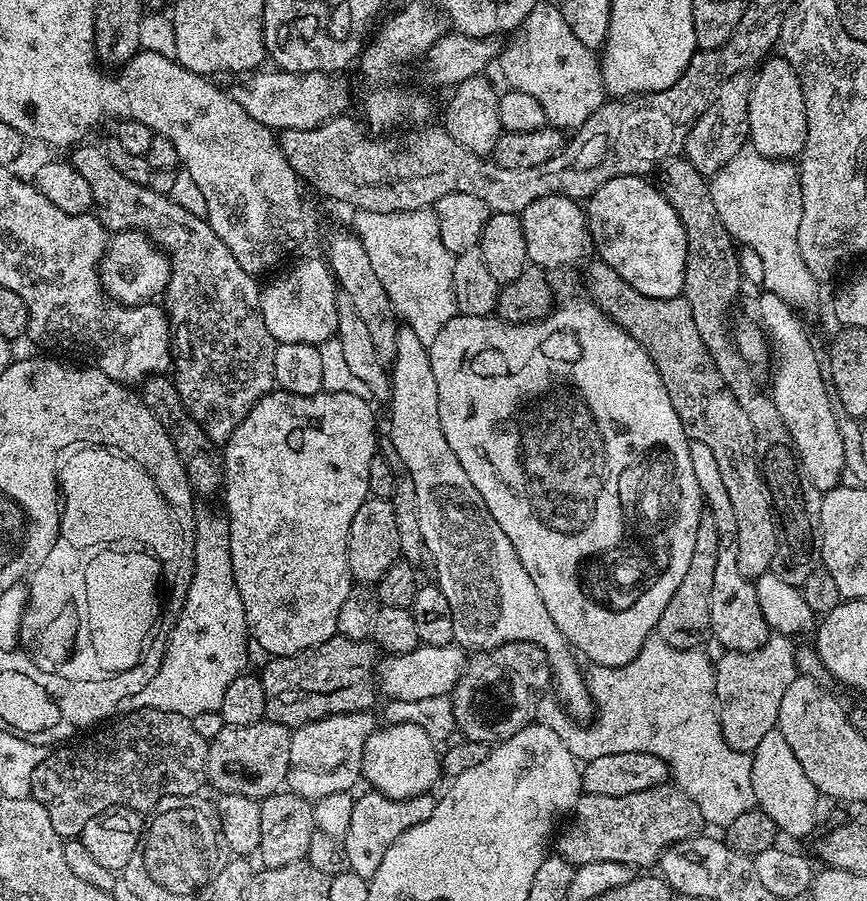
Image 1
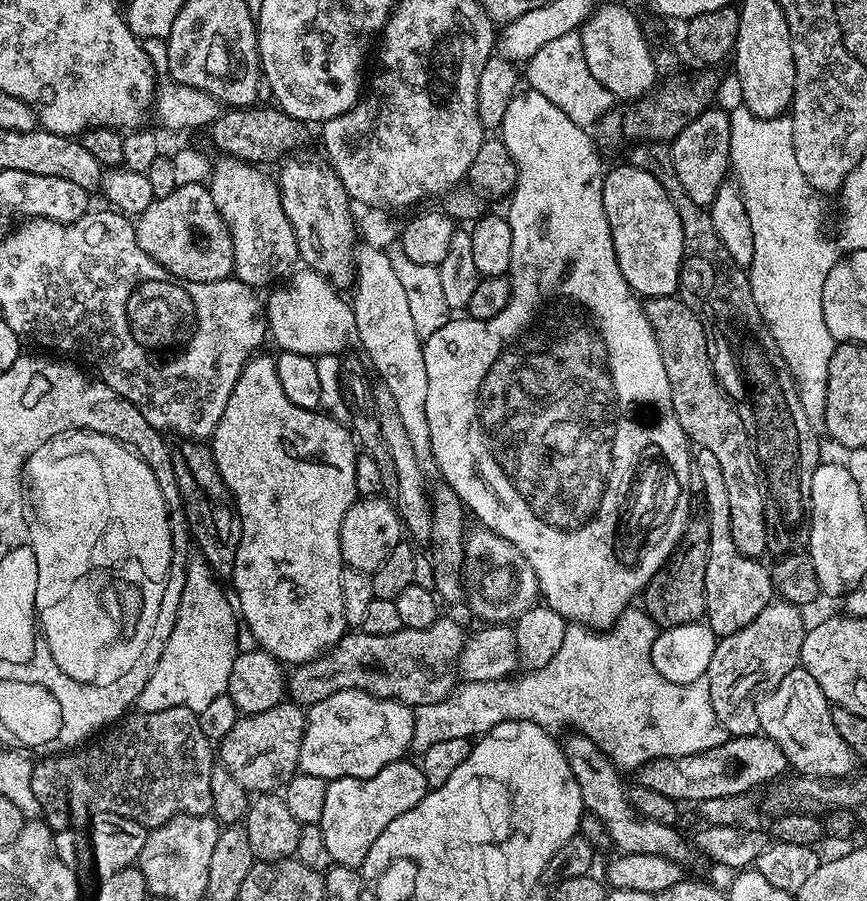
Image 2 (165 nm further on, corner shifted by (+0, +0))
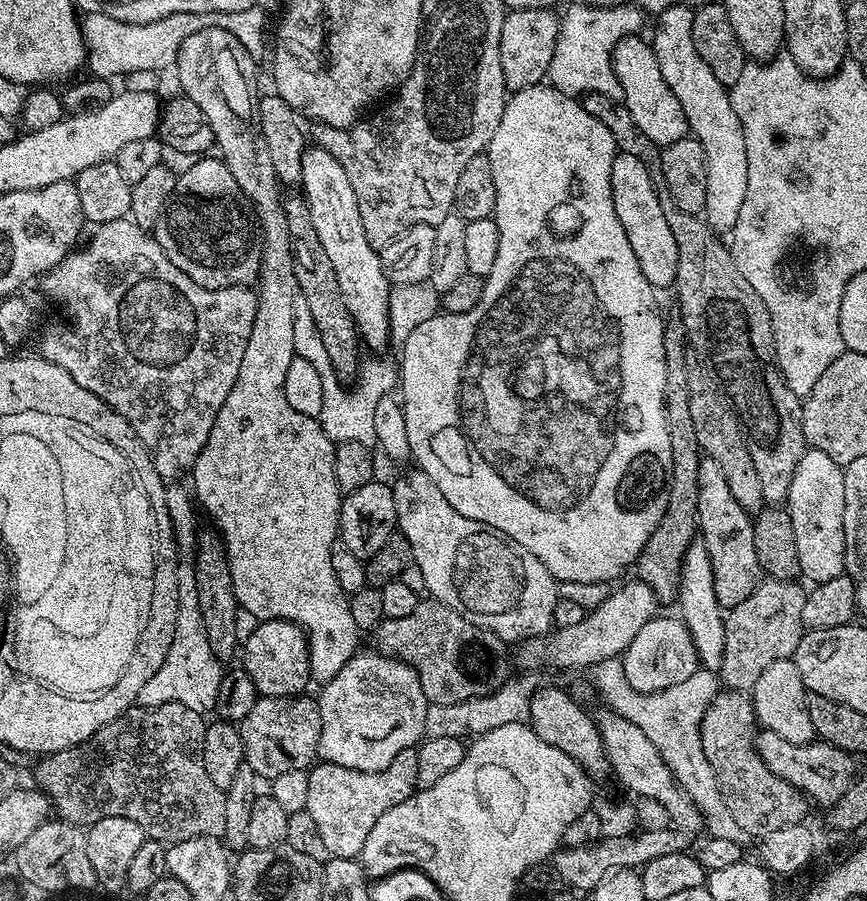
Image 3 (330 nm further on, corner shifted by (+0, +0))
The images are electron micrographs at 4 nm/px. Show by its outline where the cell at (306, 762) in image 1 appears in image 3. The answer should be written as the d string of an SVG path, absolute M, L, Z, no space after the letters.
M379 650L357 651L355 656L319 689L318 703L322 730L318 738L318 756L325 764L346 766L359 772L381 772L402 754L402 750L416 748L425 739L426 714L429 698L422 690L422 682L416 671L406 662L394 656L386 656Z

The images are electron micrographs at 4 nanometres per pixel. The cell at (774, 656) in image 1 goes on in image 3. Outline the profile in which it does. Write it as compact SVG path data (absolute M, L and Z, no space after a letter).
M765 579L756 587L754 594L746 598L746 602L738 602L738 606L727 613L724 622L726 650L718 673L725 689L747 693L770 662L795 657L798 642L806 631L802 622L802 606L806 606L808 592L803 586L796 580Z

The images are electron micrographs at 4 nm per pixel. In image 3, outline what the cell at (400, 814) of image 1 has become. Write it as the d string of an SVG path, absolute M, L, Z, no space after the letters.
M416 748L402 750L402 754L381 772L359 772L320 762L308 772L308 781L310 791L306 797L306 811L317 823L329 857L356 858L362 846L366 846L366 837L374 830L374 822L378 822L386 810L394 810L398 802L406 802L406 798L417 791L418 754Z

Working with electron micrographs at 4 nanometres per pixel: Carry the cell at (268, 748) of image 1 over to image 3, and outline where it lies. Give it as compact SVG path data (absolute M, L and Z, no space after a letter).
M304 694L260 696L254 710L250 710L250 714L239 721L244 762L254 769L257 777L264 779L265 776L265 781L270 782L278 774L286 774L286 770L307 769L317 759L322 718L319 703L308 698Z

